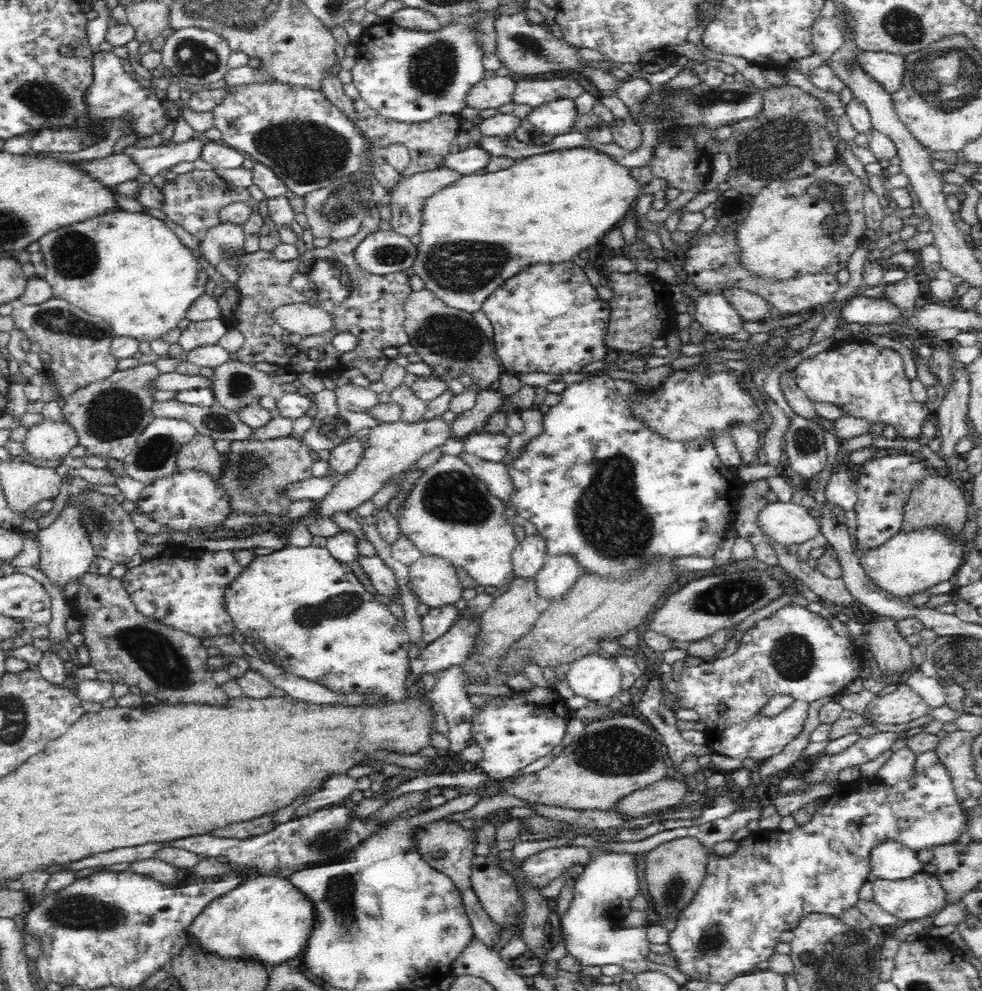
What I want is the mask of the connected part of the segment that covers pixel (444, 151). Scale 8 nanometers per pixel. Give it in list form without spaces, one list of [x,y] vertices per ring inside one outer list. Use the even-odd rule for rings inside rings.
[[[354,100],[354,107],[361,127],[371,140],[371,146],[376,146],[382,150],[390,144],[404,144],[404,147],[408,148],[411,161],[408,163],[406,170],[401,172],[404,177],[442,167],[444,158],[450,154],[452,140],[454,140],[456,133],[460,132],[458,116],[454,115],[438,116],[424,123],[396,123],[395,120],[384,119],[377,115],[364,100]]]

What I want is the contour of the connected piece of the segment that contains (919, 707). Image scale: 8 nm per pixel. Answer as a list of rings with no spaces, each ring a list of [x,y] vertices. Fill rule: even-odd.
[[[901,681],[895,692],[874,697],[867,705],[872,724],[906,724],[928,714],[929,706],[912,689]]]

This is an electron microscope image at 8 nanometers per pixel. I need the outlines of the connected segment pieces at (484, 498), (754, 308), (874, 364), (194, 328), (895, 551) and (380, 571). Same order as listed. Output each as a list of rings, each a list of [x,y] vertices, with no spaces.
[[[458,455],[440,456],[428,470],[424,471],[411,486],[397,514],[400,533],[414,543],[423,556],[443,557],[455,568],[463,568],[476,581],[479,590],[486,586],[506,593],[514,580],[512,552],[518,538],[514,535],[512,519],[504,519],[504,503],[488,494],[488,487],[473,472],[466,460]]]
[[[728,287],[721,292],[730,301],[743,319],[743,322],[754,322],[759,319],[764,322],[764,316],[770,312],[770,305],[760,295],[745,291],[738,287]]]
[[[867,339],[844,340],[820,352],[816,356],[812,356],[801,361],[795,367],[795,379],[798,387],[807,394],[812,402],[828,402],[834,404],[842,410],[843,414],[863,418],[871,424],[885,424],[889,434],[900,439],[919,438],[922,434],[922,422],[931,418],[932,413],[926,407],[926,403],[918,403],[912,399],[912,391],[910,391],[910,382],[906,372],[904,371],[904,358],[896,350],[892,348],[879,348],[871,344]]]
[[[220,319],[191,322],[181,330],[179,344],[187,353],[204,346],[217,346],[227,330]]]
[[[929,525],[928,528],[913,529],[912,532],[901,530],[879,548],[859,555],[860,565],[866,577],[880,591],[890,593],[892,597],[910,598],[941,582],[949,581],[963,564],[964,540],[958,538],[954,542],[948,540],[946,535],[962,535],[962,533],[947,532],[947,528],[943,528],[942,525]]]
[[[360,556],[356,562],[360,564],[362,570],[368,575],[377,594],[386,597],[395,597],[398,594],[396,576],[392,568],[386,565],[386,562],[376,556]]]

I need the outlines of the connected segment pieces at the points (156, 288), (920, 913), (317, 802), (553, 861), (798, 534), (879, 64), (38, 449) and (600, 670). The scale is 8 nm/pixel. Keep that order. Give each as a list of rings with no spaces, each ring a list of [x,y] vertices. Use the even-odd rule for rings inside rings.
[[[120,210],[120,212],[108,212],[106,215],[97,216],[94,219],[83,220],[79,223],[72,223],[68,226],[47,232],[40,238],[39,250],[43,252],[43,263],[46,265],[45,279],[52,285],[53,296],[64,299],[70,304],[76,305],[78,308],[86,311],[92,316],[99,316],[101,319],[106,320],[117,337],[130,337],[136,338],[138,341],[148,341],[162,339],[162,336],[176,328],[180,324],[180,320],[186,318],[186,310],[192,306],[192,302],[196,298],[200,298],[204,294],[204,288],[209,276],[206,271],[202,269],[198,263],[198,259],[182,244],[180,238],[165,224],[164,221],[149,215],[148,213],[132,213]]]
[[[917,872],[914,876],[889,881],[877,879],[873,882],[873,901],[886,913],[898,918],[901,922],[936,916],[946,906],[946,891],[938,877],[933,873]]]
[[[371,774],[354,779],[348,776],[334,776],[326,780],[318,792],[312,793],[294,812],[295,819],[316,812],[320,808],[339,804],[346,800],[354,790],[368,790],[372,784]]]
[[[561,846],[546,848],[528,856],[521,864],[521,869],[532,887],[540,890],[551,880],[563,874],[567,868],[580,864],[586,866],[592,858],[592,851],[582,846]]]
[[[791,501],[766,504],[757,514],[757,525],[765,536],[784,546],[801,545],[821,532],[818,519]]]
[[[862,48],[856,54],[857,63],[869,78],[876,80],[886,92],[892,94],[901,88],[905,74],[905,58],[889,52],[870,52]]]
[[[43,420],[28,429],[22,442],[34,460],[56,460],[67,456],[77,445],[78,438],[69,422]]]
[[[596,653],[571,662],[567,673],[566,680],[574,695],[590,701],[608,704],[622,689],[621,668],[616,661]]]

